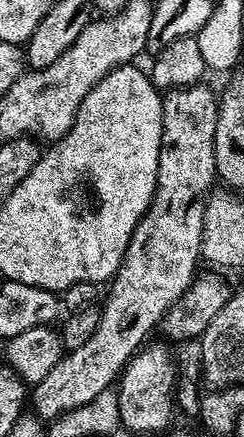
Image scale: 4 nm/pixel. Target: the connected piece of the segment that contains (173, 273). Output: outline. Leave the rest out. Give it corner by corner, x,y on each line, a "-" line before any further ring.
206,84
172,90
163,97
158,183
150,206
128,240
122,263
109,283
110,291
107,294
105,291
96,332
80,348
63,353
44,380
33,383
32,406
34,402
33,413
37,417
56,419
111,389
131,358
151,337
149,334
159,329
162,319
194,282
202,256
206,199
216,182
214,141
218,99
219,95
213,94

